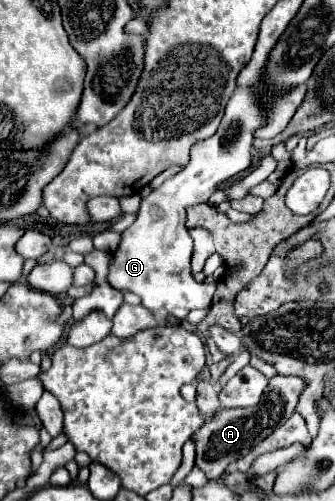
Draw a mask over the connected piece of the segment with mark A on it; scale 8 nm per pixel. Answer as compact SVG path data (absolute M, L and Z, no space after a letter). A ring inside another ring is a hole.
M276 375L270 379L260 403L248 409L218 409L210 421L206 421L192 441L196 445L196 467L206 473L208 479L216 479L226 473L226 467L242 459L258 441L264 441L280 423L286 423L294 413L300 391L304 389L304 379Z

